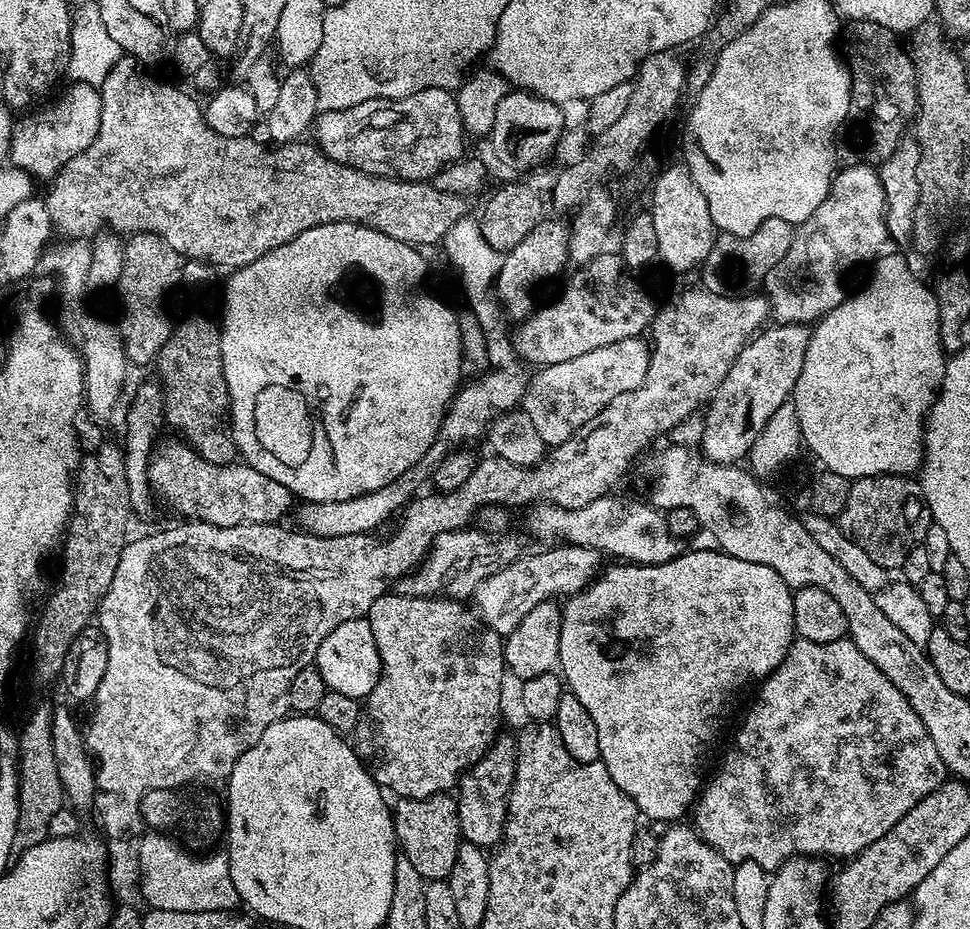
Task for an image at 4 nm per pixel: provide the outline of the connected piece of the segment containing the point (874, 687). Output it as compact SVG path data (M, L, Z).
M851 638L834 642L793 639L784 661L762 681L759 688L760 693L757 694L756 701L753 702L752 709L749 710L748 717L736 736L736 745L721 762L716 777L713 780L711 777L703 785L694 805L696 833L733 866L742 863L743 860L753 860L771 874L794 856L857 856L859 852L866 850L866 846L878 842L878 838L888 833L907 812L914 810L914 806L918 806L918 802L922 802L922 798L931 794L945 779L944 762L934 746L934 738L930 738L930 730L926 730L922 718L918 718L914 706L904 697L902 690L898 690L898 686L894 686L894 682L890 682L890 678L870 658L866 658L866 654L862 654L862 650Z

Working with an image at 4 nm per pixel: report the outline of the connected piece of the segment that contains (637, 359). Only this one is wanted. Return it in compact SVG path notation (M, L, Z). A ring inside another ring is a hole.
M631 336L622 342L610 342L610 346L590 350L590 354L578 354L578 358L570 358L570 362L545 364L531 373L523 396L522 411L528 415L530 422L534 422L534 430L542 434L545 445L566 442L566 438L586 426L594 414L618 398L618 394L634 390L634 386L646 378L650 348L642 341L640 336Z

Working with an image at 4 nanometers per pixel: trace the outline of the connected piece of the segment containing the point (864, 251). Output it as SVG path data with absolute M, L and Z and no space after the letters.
M863 162L849 165L833 175L822 206L793 231L790 248L780 263L767 269L764 284L773 321L808 324L834 310L846 299L844 279L848 271L875 261L885 251L884 243L889 243L879 171Z

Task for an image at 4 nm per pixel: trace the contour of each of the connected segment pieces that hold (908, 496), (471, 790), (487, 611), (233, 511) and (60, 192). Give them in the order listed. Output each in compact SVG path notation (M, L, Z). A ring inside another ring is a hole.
M907 475L864 476L850 483L846 506L838 517L846 538L858 542L878 566L889 570L903 569L910 550L923 545L928 527L933 527L932 511L924 500L919 483Z
M497 735L486 755L461 776L458 791L454 796L461 837L485 850L495 849L504 836L508 817L508 795L516 773L516 741L511 735L504 735Z
M556 544L548 552L538 552L531 556L520 556L498 574L480 582L472 595L478 615L484 624L501 636L513 632L514 627L530 614L539 602L555 597L561 589L563 595L583 592L602 572L602 554L597 548L587 548L581 544Z
M183 439L157 443L148 461L148 486L180 515L192 522L216 526L239 524L274 524L292 508L294 497L282 482L258 474L248 464L206 462Z
M121 55L119 62L113 66L106 78L98 85L101 98L101 120L98 126L97 136L86 150L82 150L77 157L66 162L64 168L54 177L52 188L52 200L47 201L49 211L52 213L52 222L57 229L60 228L68 236L75 238L92 238L101 230L108 229L117 234L131 234L133 232L153 232L164 239L167 244L174 246L174 250L181 258L188 260L203 260L209 266L217 269L228 268L235 270L262 258L262 254L273 252L278 246L290 242L298 234L310 230L314 226L323 224L333 224L334 222L350 222L351 224L361 224L367 228L378 230L398 242L406 242L413 246L424 246L420 244L439 245L443 241L444 235L454 226L454 222L465 219L469 215L468 203L465 197L458 194L446 194L442 190L435 188L430 182L419 180L391 180L385 176L371 176L365 172L359 172L342 162L334 162L326 154L322 154L313 143L293 142L277 150L275 147L267 146L263 148L258 141L252 140L251 135L244 137L223 137L207 124L205 113L201 105L196 105L195 95L187 96L184 92L179 92L172 84L159 84L156 80L151 80L148 76L143 76L139 72L137 61L131 56Z

